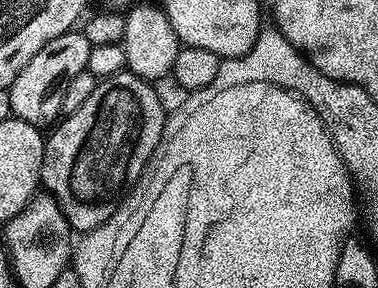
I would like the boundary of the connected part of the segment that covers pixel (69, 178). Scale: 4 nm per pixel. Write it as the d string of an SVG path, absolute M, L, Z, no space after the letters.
M126 70L102 77L93 94L50 129L39 178L76 233L93 230L117 215L163 139L165 109L151 88Z

